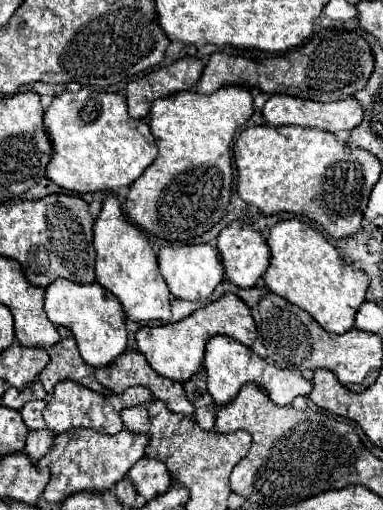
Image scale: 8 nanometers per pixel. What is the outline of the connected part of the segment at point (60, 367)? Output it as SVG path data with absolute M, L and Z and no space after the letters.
M58 326L58 332L60 332L60 342L56 342L54 346L46 346L50 362L46 364L46 368L38 376L38 380L44 384L46 392L52 394L54 386L62 380L74 380L94 392L108 394L110 390L96 382L94 368L82 360L78 346L76 346L76 340L70 334L70 330Z

